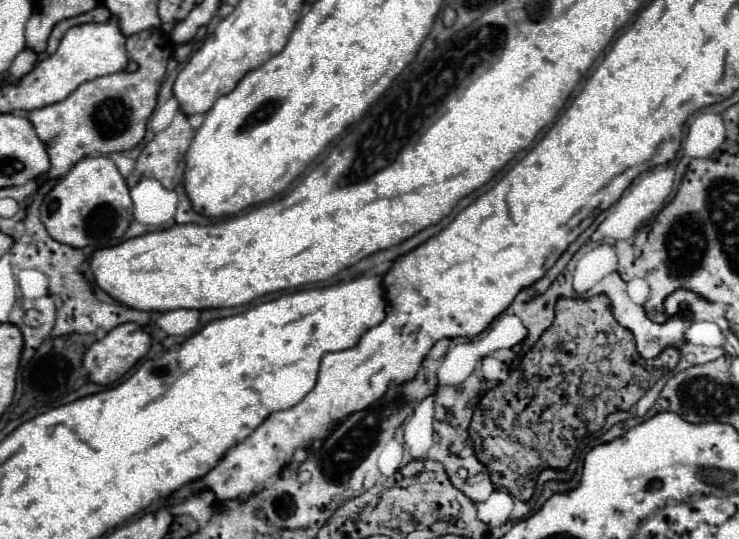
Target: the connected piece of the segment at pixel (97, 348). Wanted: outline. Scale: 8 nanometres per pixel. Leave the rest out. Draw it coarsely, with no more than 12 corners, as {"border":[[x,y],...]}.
{"border":[[138,324],[116,326],[84,354],[90,380],[116,382],[150,350]]}

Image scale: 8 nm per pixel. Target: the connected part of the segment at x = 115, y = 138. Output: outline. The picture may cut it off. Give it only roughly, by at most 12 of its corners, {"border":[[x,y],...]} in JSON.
{"border":[[160,28],[127,38],[136,72],[32,110],[62,178],[94,152],[136,148],[174,52]]}

